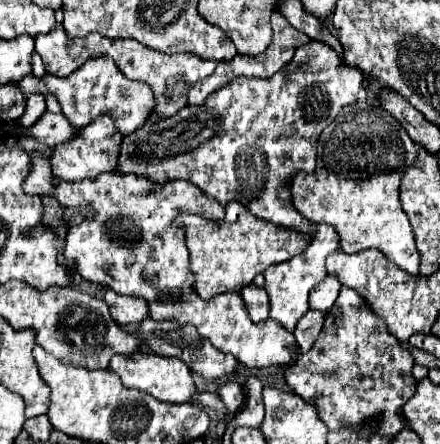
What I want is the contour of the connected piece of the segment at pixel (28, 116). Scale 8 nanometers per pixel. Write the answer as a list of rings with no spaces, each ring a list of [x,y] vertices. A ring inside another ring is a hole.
[[[33,94],[27,98],[27,108],[25,114],[17,120],[17,124],[23,124],[23,128],[27,124],[33,124],[33,120],[37,120],[37,116],[41,116],[45,112],[45,98],[39,94]]]

